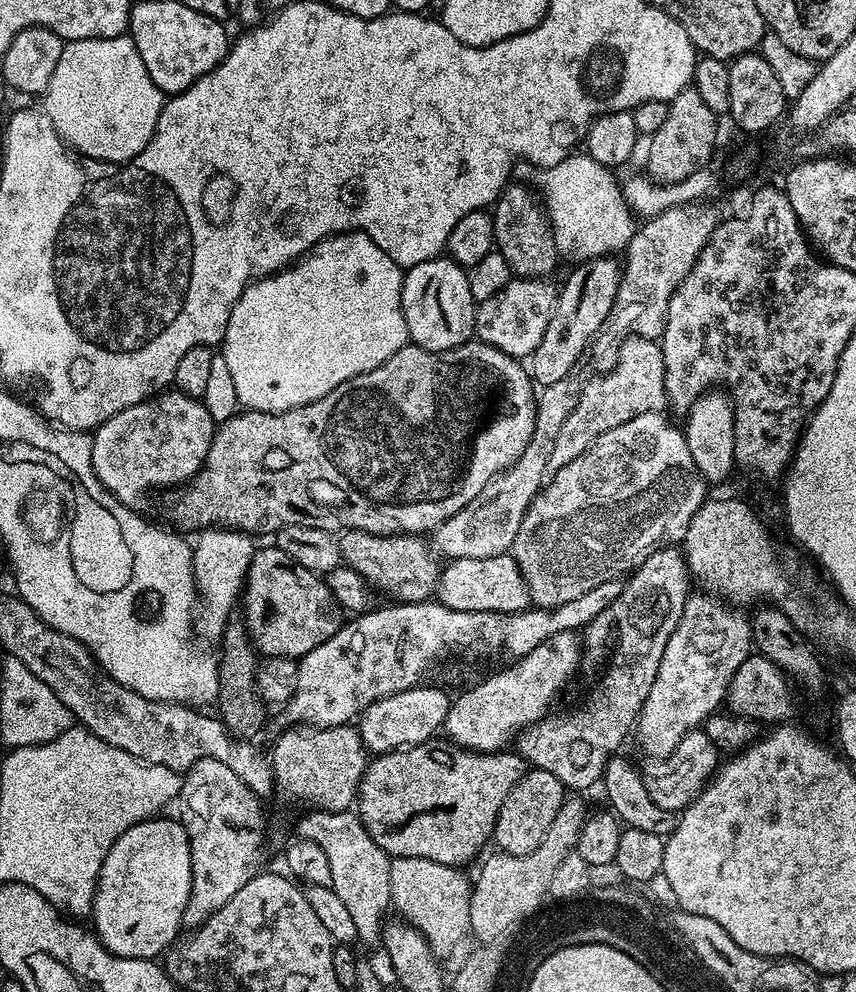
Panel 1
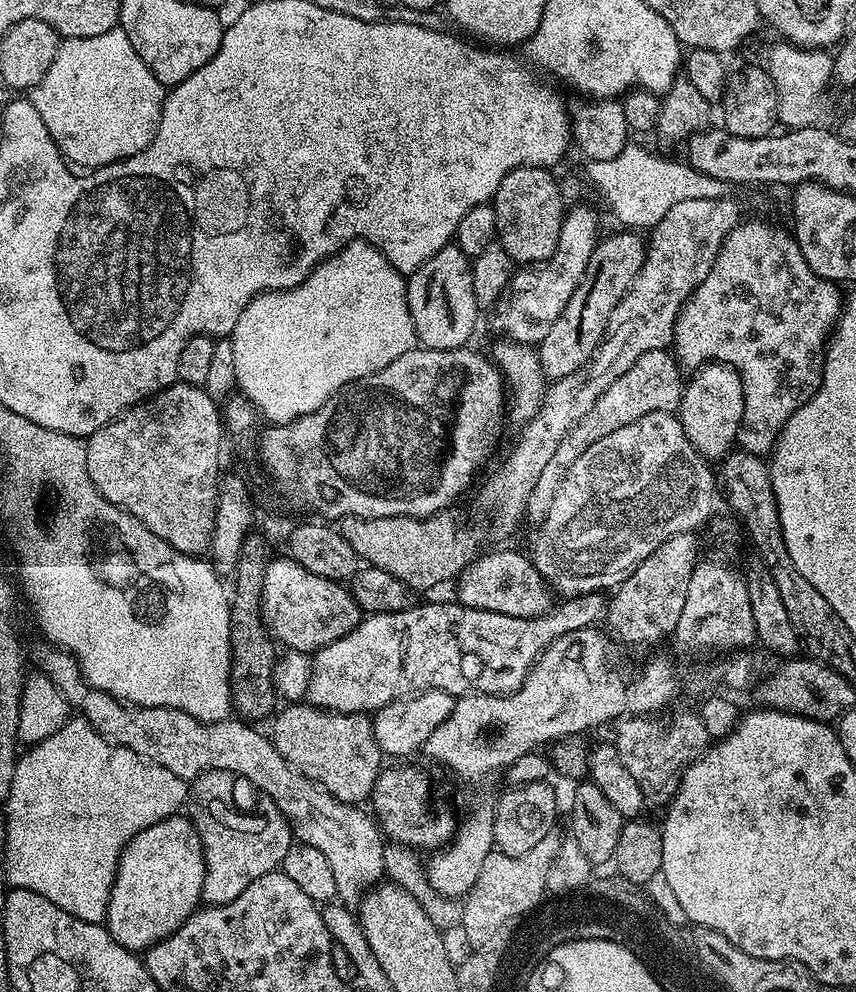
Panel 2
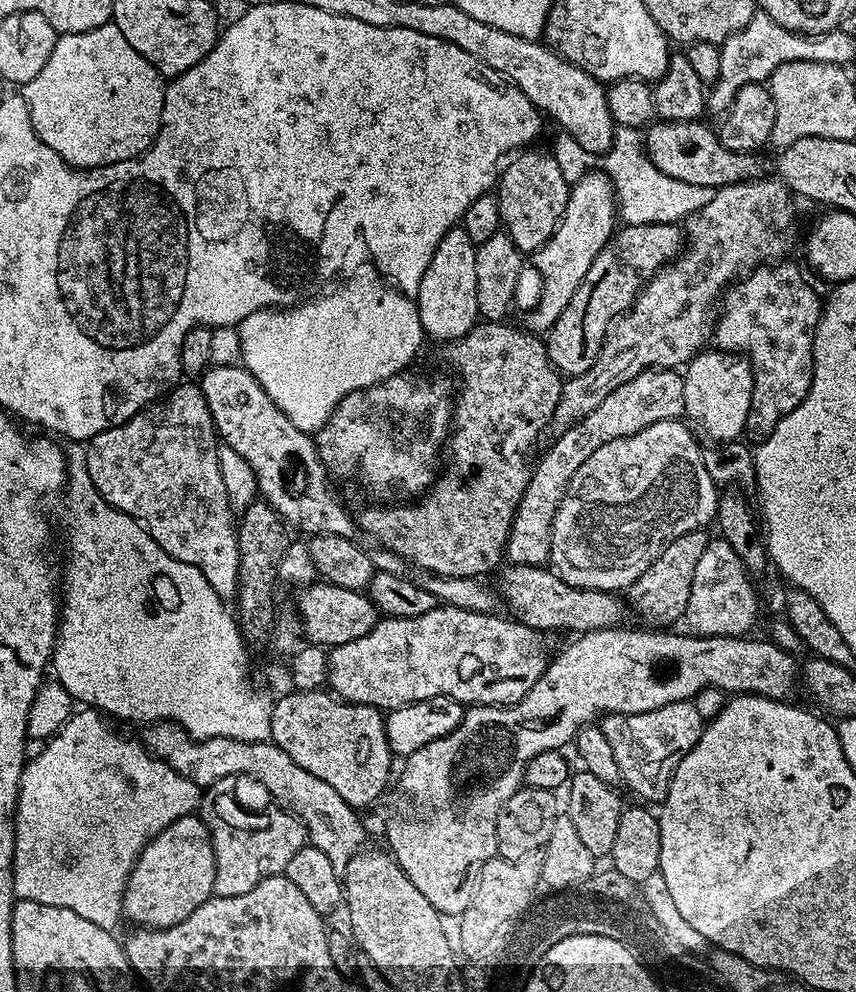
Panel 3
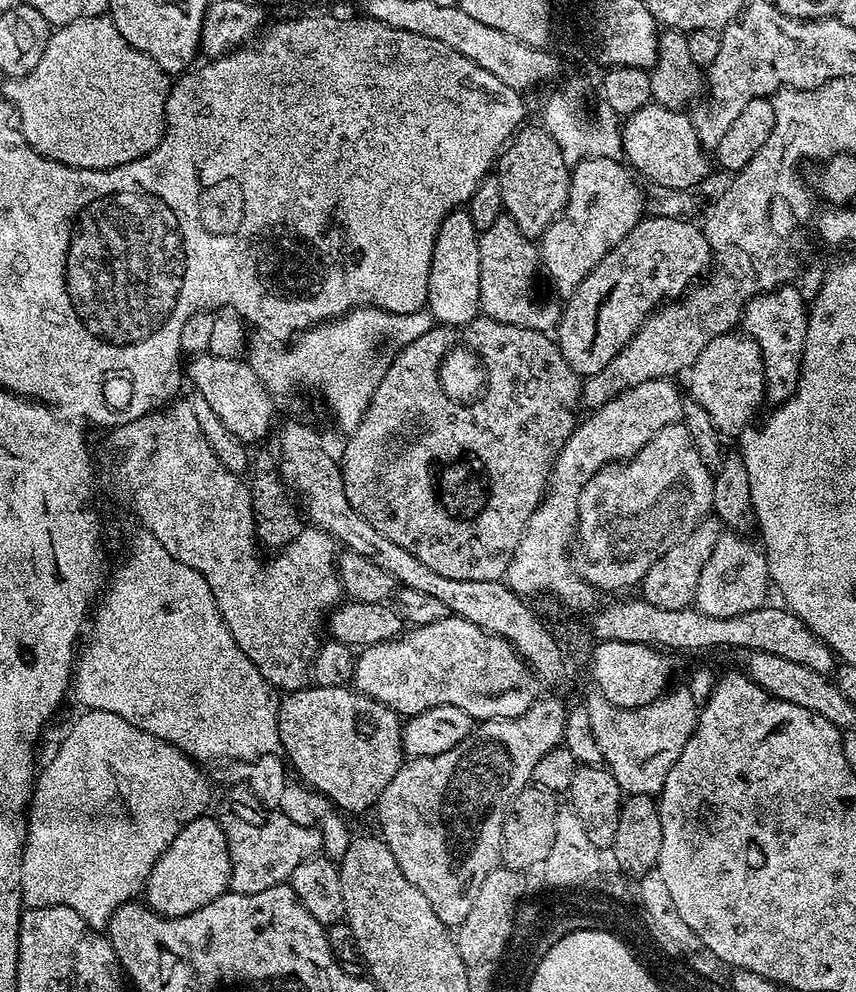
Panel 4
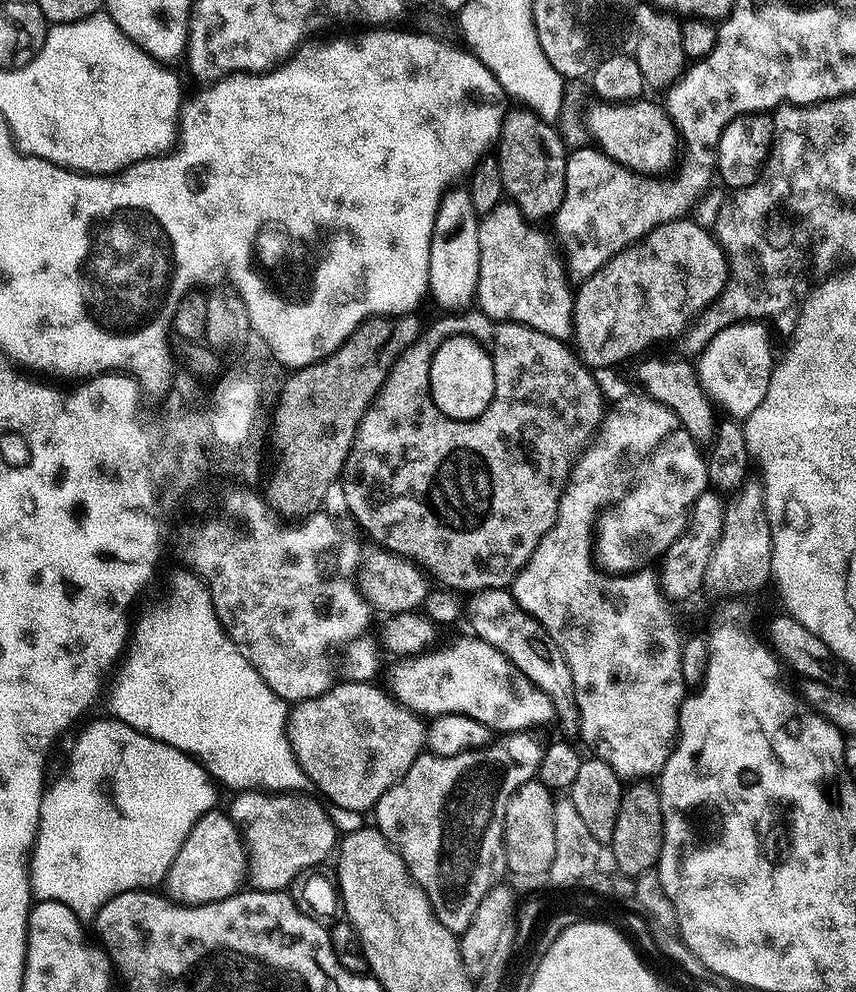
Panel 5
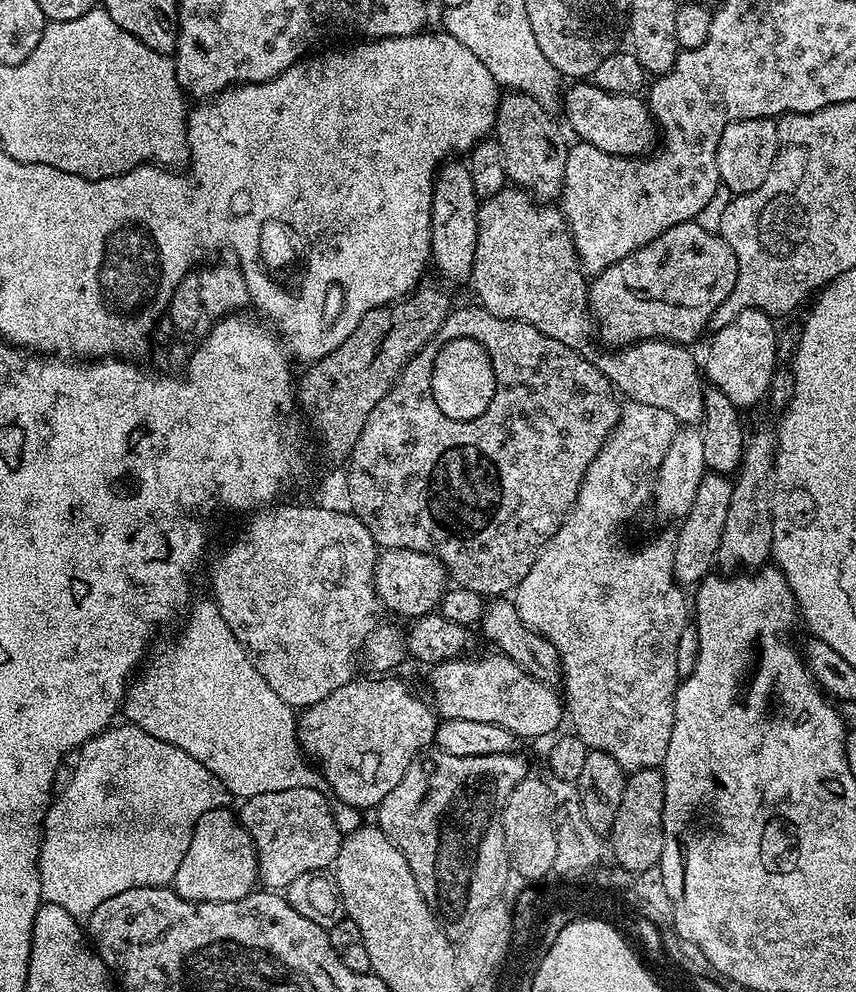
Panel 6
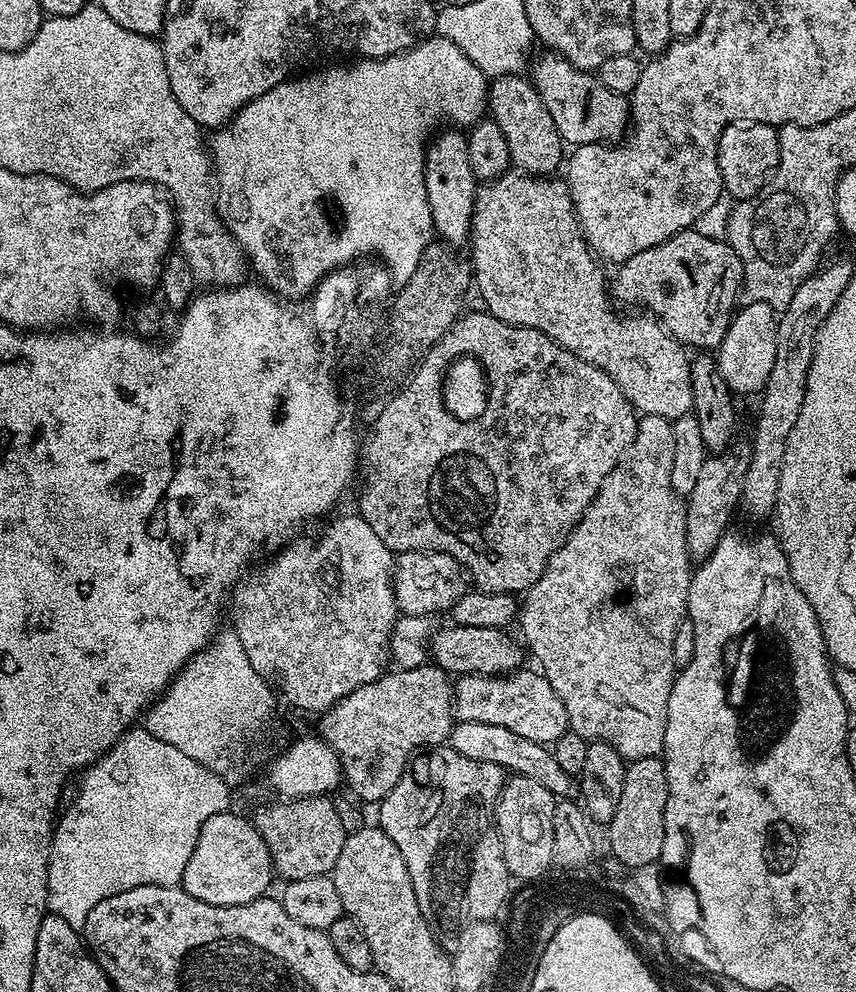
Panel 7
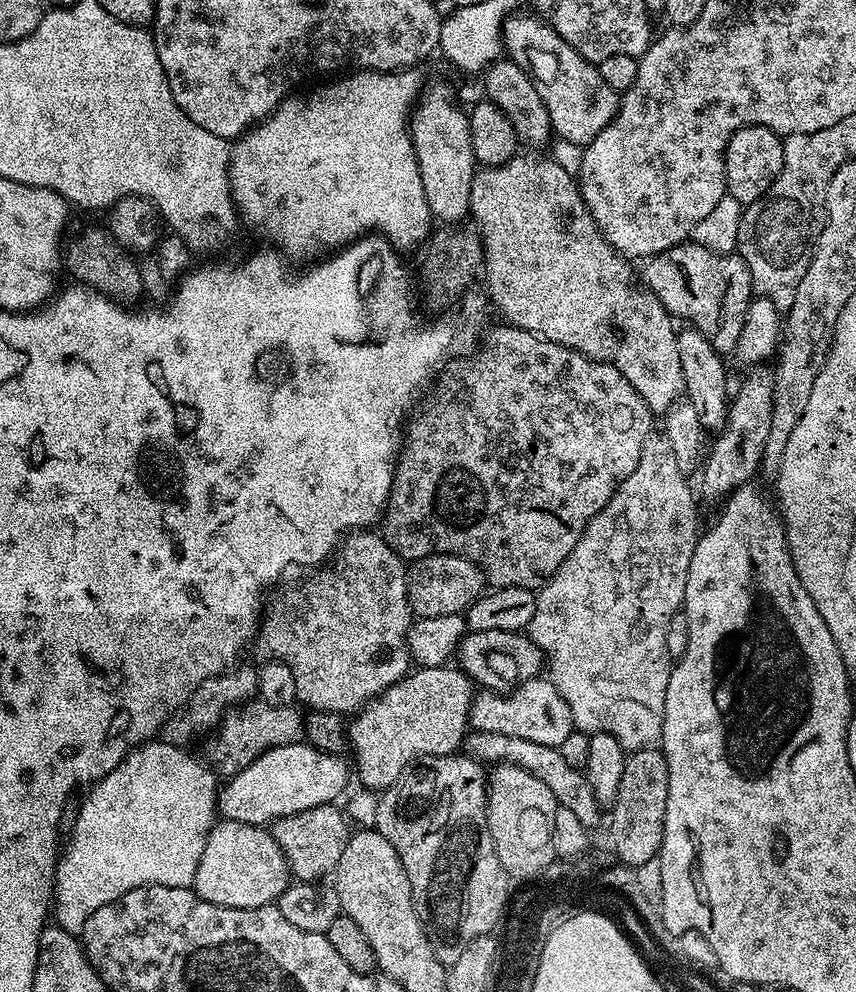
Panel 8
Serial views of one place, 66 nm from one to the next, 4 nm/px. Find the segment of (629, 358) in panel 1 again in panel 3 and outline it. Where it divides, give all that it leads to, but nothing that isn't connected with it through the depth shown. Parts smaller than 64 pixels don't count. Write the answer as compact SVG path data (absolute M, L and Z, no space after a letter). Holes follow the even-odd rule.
M653 368L638 374L630 382L618 386L614 394L602 401L602 406L584 420L579 420L572 428L565 428L552 444L552 449L534 464L530 482L516 507L512 519L512 529L508 535L506 556L513 565L539 565L549 563L550 534L560 499L566 494L572 475L606 442L622 438L663 420L679 420L685 415L684 377L679 371L670 368Z

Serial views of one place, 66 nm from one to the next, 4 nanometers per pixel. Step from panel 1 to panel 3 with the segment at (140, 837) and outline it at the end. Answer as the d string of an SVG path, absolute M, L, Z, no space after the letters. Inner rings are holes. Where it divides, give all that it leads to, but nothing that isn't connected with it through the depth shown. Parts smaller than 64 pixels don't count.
M193 814L191 816L183 816L178 818L170 826L166 826L166 830L162 830L153 840L148 843L142 850L142 854L136 859L136 865L132 867L132 873L128 879L128 885L124 891L124 911L122 913L123 919L133 920L133 925L141 928L169 928L178 922L182 922L186 918L190 918L190 914L194 914L194 910L198 910L198 906L202 906L202 902L212 899L214 895L214 870L216 863L214 862L214 846L212 839L208 833L207 826L200 821L199 815Z

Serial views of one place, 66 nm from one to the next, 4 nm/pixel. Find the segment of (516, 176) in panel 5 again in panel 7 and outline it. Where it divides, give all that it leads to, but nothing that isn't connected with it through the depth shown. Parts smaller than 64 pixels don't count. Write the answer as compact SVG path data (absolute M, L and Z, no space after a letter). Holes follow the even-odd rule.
M527 75L495 77L488 86L487 111L491 119L502 126L502 134L506 134L513 169L527 172L529 176L548 178L559 164L561 167L565 163L566 145L558 134L558 126L554 126L554 118L550 118L546 102L542 102L535 84Z

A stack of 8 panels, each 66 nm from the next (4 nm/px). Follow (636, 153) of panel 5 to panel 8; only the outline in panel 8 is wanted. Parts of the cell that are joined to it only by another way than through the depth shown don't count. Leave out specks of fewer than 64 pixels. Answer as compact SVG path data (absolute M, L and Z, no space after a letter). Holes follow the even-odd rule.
M520 10L508 17L502 37L503 51L515 64L528 69L528 77L534 82L542 102L546 102L553 133L568 143L586 146L591 140L598 138L598 134L602 134L602 130L606 130L609 122L616 117L616 111L620 108L621 93L610 90L610 86L606 86L606 81L602 78L599 67L591 60L584 60L582 54L578 54L574 46L567 44L545 20L525 12Z

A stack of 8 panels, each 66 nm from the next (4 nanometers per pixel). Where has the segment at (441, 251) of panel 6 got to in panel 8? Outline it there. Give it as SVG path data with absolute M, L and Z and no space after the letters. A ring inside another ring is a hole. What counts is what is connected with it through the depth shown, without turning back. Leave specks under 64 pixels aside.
M432 84L423 89L410 117L412 145L422 174L424 201L440 222L460 222L470 212L470 186L478 165L474 146L470 146L468 112L456 105L456 96L448 84Z

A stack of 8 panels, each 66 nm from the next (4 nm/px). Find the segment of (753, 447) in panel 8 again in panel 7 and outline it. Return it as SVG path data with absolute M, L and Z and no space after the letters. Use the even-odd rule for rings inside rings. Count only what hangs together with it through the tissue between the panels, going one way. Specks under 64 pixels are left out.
M737 439L727 452L705 455L698 482L686 498L686 546L693 561L705 560L714 554L714 546L728 533L732 515L741 507L742 482L746 482L746 470L750 470L751 443Z

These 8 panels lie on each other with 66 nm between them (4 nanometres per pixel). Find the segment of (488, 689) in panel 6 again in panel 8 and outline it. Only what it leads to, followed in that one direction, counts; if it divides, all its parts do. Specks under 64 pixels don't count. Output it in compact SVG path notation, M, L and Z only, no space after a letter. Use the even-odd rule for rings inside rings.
M548 678L528 680L519 688L503 694L481 691L472 701L468 723L478 732L510 734L510 738L527 738L530 742L542 742L542 746L551 748L559 748L574 730L570 706L566 706L562 694L558 694Z

